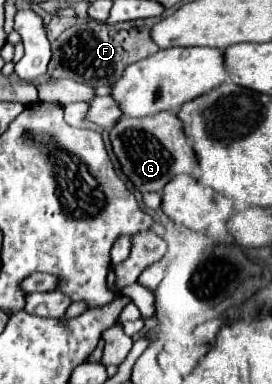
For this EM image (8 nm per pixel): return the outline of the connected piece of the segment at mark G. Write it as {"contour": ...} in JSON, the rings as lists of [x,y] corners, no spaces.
{"contour":[[[159,112],[143,118],[123,116],[109,132],[113,152],[121,164],[123,174],[133,182],[141,194],[161,192],[163,186],[179,174],[193,174],[195,154],[191,144],[185,140],[181,122],[173,112]]]}

